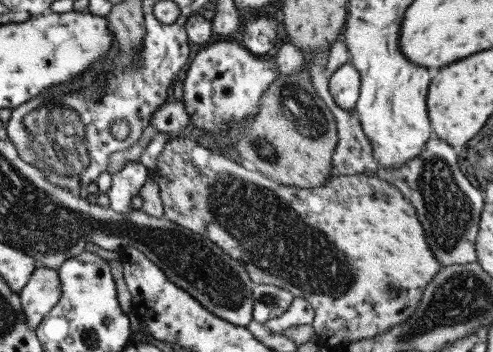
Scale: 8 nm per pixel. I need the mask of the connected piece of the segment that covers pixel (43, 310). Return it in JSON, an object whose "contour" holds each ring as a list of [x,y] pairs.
{"contour":[[[36,265],[18,297],[24,321],[28,328],[35,330],[60,297],[57,270]]]}

